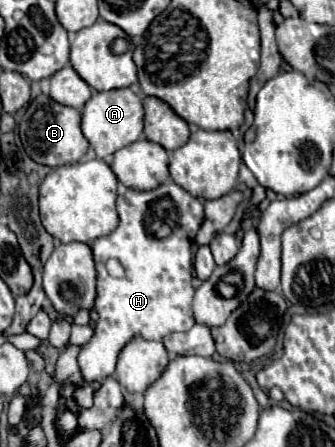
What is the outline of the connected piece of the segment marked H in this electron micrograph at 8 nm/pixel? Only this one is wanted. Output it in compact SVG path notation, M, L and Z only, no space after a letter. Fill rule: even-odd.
M166 181L156 189L150 191L136 191L128 189L116 201L120 225L106 237L98 237L92 243L96 271L98 271L98 297L94 309L98 311L100 319L94 323L92 339L80 347L78 367L86 383L98 383L110 377L116 369L116 359L122 347L136 335L144 339L160 341L162 337L174 331L188 331L196 321L192 317L192 241L204 223L204 207L198 199L194 199L188 191L178 187L174 181ZM118 259L126 273L124 277L110 277L106 271L106 261Z

